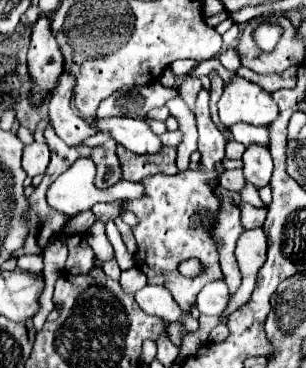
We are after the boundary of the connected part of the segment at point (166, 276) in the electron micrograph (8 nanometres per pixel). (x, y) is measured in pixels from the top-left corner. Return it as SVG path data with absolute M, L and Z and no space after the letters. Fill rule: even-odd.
M202 90L194 108L198 120L198 132L200 132L198 150L202 154L202 170L194 174L182 172L180 176L166 176L166 174L148 176L148 180L142 180L146 188L144 196L126 202L126 208L138 216L138 226L134 228L134 238L138 242L138 252L134 254L136 266L148 276L148 284L160 284L168 288L172 298L178 302L180 308L184 308L184 312L190 312L190 306L196 302L196 296L204 288L204 284L224 278L218 264L216 246L210 238L210 218L218 212L220 198L208 186L208 180L218 178L214 166L218 160L224 160L226 140L210 118L208 102L210 102L210 94ZM188 258L200 260L202 274L188 278L178 272L180 262Z

